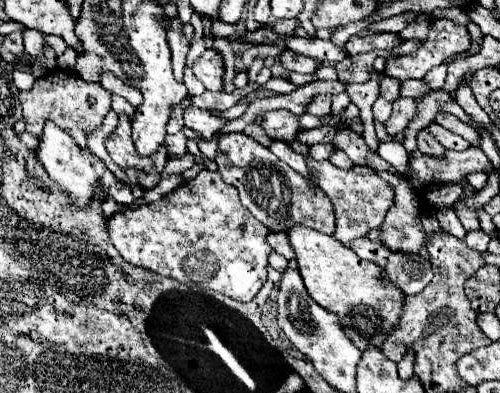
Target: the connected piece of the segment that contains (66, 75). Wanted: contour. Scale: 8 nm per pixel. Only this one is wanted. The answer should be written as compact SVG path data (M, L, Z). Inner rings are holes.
M55 68L55 70L49 70L45 76L37 78L29 92L21 90L19 102L23 106L25 128L29 134L41 138L45 120L51 120L59 128L63 128L67 134L71 134L73 140L77 142L77 146L85 150L87 148L87 136L103 124L105 116L111 110L111 92L107 92L99 82L85 82L77 72ZM89 96L95 98L95 104L87 102Z

